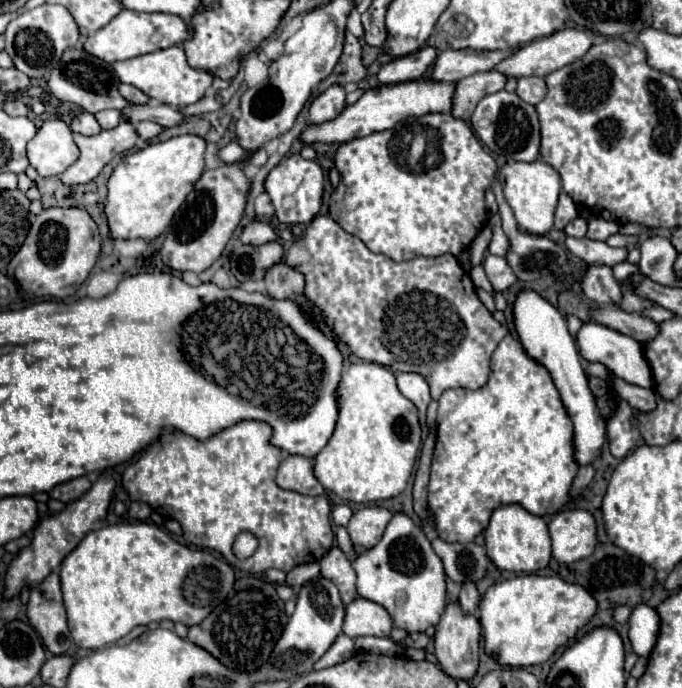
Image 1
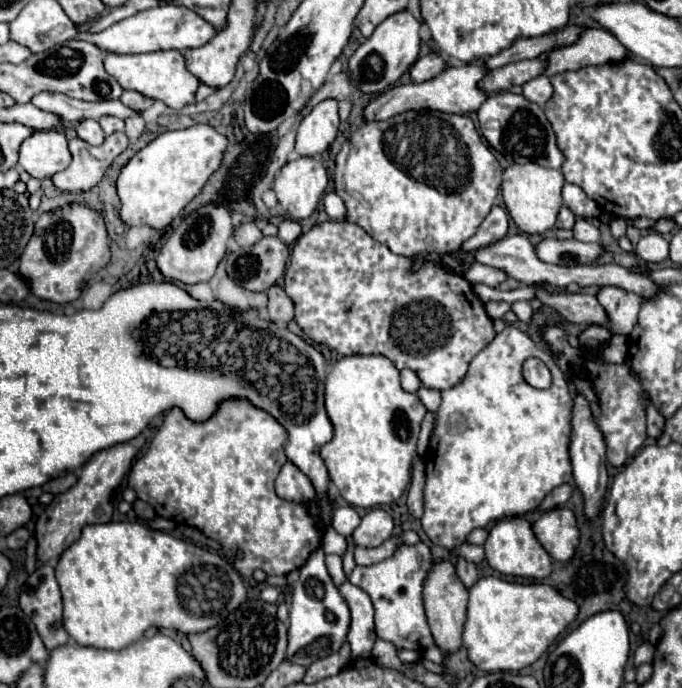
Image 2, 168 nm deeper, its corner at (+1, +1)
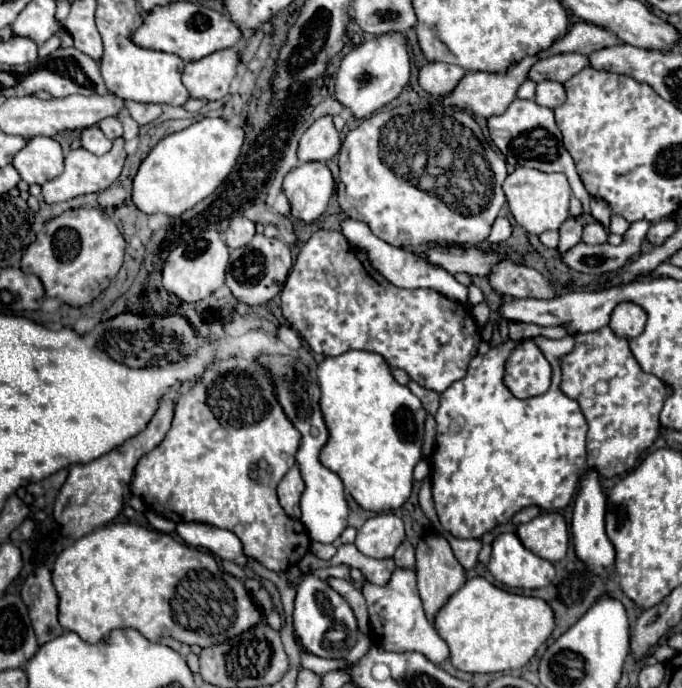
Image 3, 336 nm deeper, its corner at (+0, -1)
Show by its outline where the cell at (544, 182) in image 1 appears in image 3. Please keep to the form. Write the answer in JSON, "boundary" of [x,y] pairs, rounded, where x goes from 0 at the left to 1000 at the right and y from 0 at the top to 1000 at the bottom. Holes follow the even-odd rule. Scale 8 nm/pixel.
{"boundary":[[[760,243],[742,257],[736,275],[757,324],[774,339],[792,342],[798,336],[818,333],[833,318],[833,292],[839,286],[839,275],[824,251],[795,251],[789,246]]]}

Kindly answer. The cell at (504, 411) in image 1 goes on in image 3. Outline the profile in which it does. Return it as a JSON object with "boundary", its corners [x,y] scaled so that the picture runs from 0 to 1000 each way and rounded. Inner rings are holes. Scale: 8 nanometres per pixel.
{"boundary":[[[789,487],[783,490],[783,499],[795,507],[812,542],[809,560],[798,574],[760,580],[742,563],[739,531],[760,501],[751,493],[721,504],[713,516],[698,516],[686,531],[683,548],[660,560],[660,565],[645,574],[645,594],[636,603],[642,615],[642,632],[630,661],[633,725],[648,766],[672,783],[701,783],[710,775],[748,760],[748,754],[774,734],[789,734],[801,743],[830,737],[845,714],[848,693],[859,682],[862,621],[848,586],[830,577],[821,565],[821,522],[842,507],[842,490],[830,487],[827,493],[804,493]]]}

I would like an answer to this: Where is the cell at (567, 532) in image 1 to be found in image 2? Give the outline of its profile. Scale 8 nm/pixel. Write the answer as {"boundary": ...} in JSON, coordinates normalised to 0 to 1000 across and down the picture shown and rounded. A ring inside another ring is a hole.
{"boundary":[[[817,737],[793,746],[793,751],[779,763],[793,795],[814,815],[834,815],[849,789],[849,772],[843,749],[831,737]]]}

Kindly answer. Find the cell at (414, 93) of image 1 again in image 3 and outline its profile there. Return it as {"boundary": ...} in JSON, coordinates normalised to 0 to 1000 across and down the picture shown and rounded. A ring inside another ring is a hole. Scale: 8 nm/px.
{"boundary":[[[768,83],[765,89],[757,89],[748,94],[742,106],[716,106],[716,103],[686,103],[683,112],[666,126],[666,132],[654,135],[654,141],[645,141],[648,153],[663,153],[672,158],[686,161],[695,170],[721,170],[742,161],[742,156],[757,144],[757,129],[771,118],[774,100],[789,89],[789,83]]]}

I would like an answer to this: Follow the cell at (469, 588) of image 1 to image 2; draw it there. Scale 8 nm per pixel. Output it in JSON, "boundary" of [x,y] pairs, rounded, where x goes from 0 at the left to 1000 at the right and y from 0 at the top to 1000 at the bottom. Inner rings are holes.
{"boundary":[[[673,810],[670,813],[670,836],[682,847],[682,853],[691,853],[699,844],[699,824],[688,815],[682,815],[679,810]]]}

